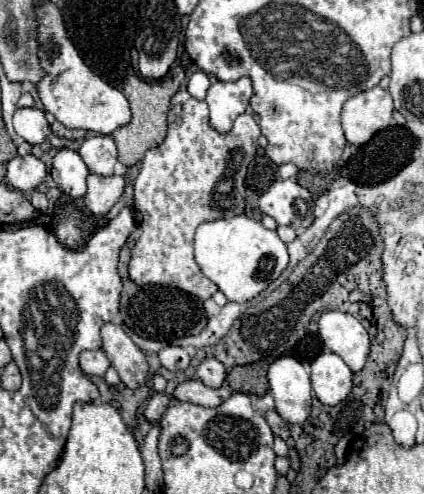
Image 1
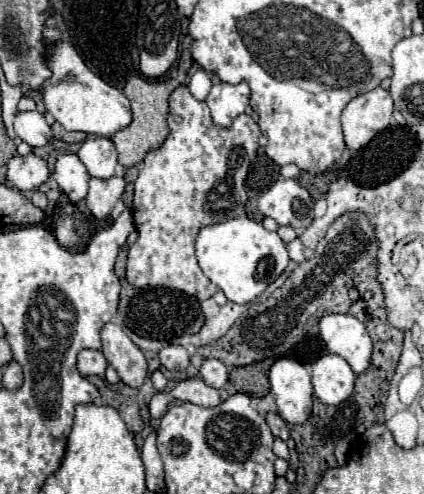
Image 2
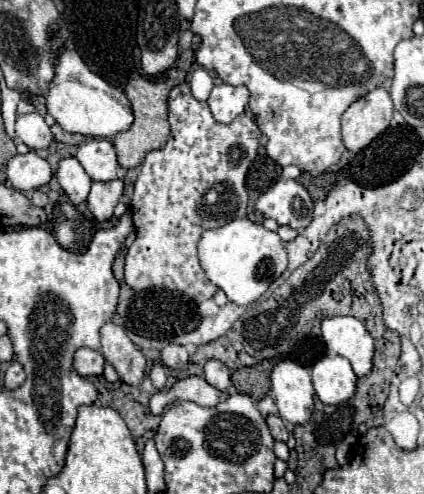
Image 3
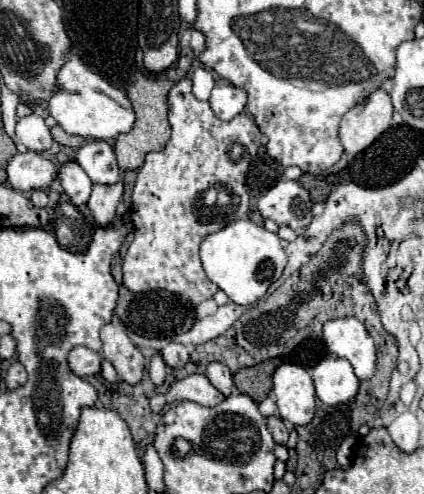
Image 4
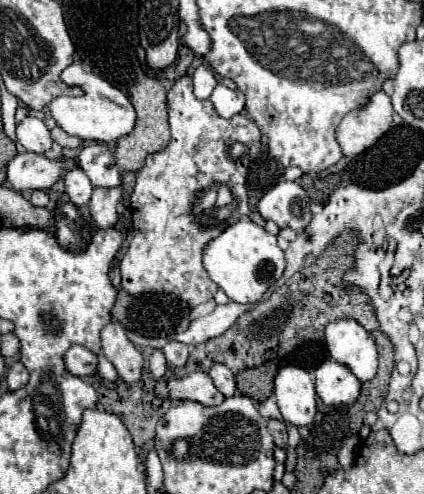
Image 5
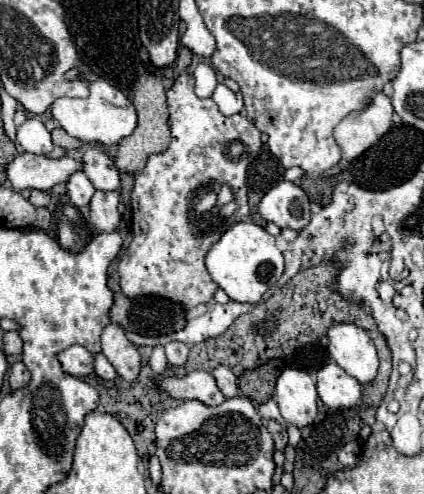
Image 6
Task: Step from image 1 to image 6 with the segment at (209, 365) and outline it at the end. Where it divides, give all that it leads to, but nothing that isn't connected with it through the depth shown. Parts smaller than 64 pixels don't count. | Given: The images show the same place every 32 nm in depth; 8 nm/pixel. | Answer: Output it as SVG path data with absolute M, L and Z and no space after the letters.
M218 366L218 368L212 372L212 376L216 378L218 388L222 390L222 394L224 394L226 398L234 398L234 396L240 394L238 378L236 378L236 376L226 368L226 366Z

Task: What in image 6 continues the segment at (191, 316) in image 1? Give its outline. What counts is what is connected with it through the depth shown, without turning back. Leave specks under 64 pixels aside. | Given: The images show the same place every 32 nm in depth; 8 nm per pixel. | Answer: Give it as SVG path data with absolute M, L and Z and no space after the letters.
M118 274L108 280L108 286L114 292L114 304L108 312L108 318L120 324L128 332L142 336L162 336L184 328L186 310L178 304L172 304L164 298L138 298L128 300L118 286Z

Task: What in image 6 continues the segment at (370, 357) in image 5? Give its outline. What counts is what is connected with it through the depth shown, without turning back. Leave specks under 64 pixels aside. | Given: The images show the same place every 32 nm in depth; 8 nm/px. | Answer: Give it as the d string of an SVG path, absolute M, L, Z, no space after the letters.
M334 324L328 330L330 358L360 384L376 378L378 356L370 336L354 324Z

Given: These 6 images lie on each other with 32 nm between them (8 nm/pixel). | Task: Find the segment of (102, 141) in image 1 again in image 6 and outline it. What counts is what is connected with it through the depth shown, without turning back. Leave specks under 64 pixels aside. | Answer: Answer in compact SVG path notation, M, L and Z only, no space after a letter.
M92 146L84 152L84 174L90 178L96 190L102 192L120 190L118 168L114 160L108 156L108 152L100 146Z

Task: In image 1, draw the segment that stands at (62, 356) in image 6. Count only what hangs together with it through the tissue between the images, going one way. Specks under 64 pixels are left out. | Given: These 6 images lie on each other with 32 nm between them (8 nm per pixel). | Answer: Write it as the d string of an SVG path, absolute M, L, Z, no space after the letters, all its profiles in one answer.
M84 350L80 354L80 370L86 376L100 376L102 378L106 374L108 366L110 366L110 362L102 350Z

